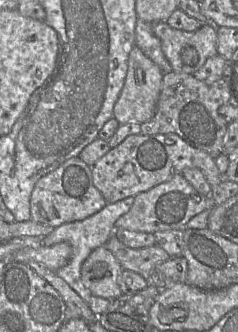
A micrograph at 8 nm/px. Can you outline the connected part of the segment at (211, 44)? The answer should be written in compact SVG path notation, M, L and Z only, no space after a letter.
M166 21L152 27L172 71L192 75L208 58L218 54L216 28L212 23L206 23L195 31L184 31L171 27Z

